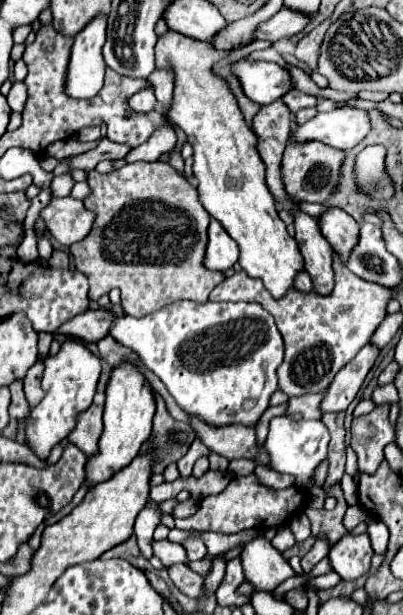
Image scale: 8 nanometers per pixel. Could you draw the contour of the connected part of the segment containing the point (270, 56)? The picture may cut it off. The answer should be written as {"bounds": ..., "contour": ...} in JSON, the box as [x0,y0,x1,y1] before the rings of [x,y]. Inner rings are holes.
{"bounds":[244,47,289,72],"contour":[[[270,47],[270,48],[267,48],[264,50],[254,51],[247,57],[244,57],[244,59],[250,60],[250,61],[264,60],[264,61],[274,62],[289,72],[289,66],[288,66],[287,62],[283,59],[281,54],[279,54],[275,50],[274,47]]]}

